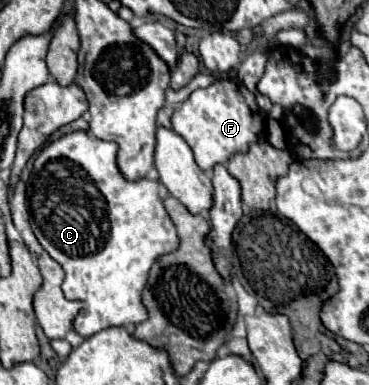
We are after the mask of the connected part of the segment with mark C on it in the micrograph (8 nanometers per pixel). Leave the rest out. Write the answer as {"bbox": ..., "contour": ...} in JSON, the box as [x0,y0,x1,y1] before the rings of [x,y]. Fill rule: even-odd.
{"bbox":[27,132,179,338],"contour":[[[71,132],[47,144],[37,160],[27,184],[27,200],[33,222],[33,232],[45,252],[65,270],[63,294],[67,300],[79,300],[85,306],[79,310],[73,326],[89,338],[109,326],[139,324],[147,318],[141,304],[141,292],[147,284],[149,270],[163,254],[175,252],[179,246],[177,230],[159,198],[157,180],[127,180],[117,168],[117,144],[91,138],[87,132]]]}

